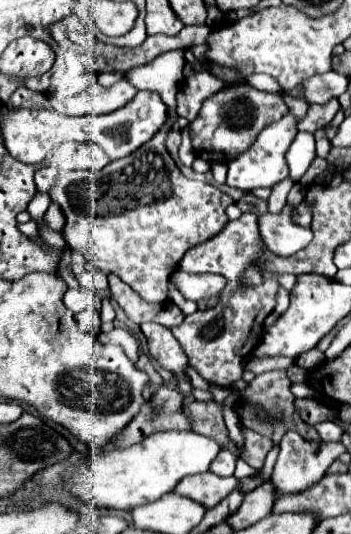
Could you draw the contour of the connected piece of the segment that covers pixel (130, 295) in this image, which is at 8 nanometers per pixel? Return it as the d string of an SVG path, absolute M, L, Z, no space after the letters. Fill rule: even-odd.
M109 274L109 290L111 290L113 300L123 308L123 312L129 316L129 320L133 320L137 324L159 322L159 324L163 324L167 328L173 328L183 318L181 312L179 312L179 318L173 318L173 314L165 314L173 306L171 302L163 302L163 304L145 302L135 290L131 290L115 274Z

